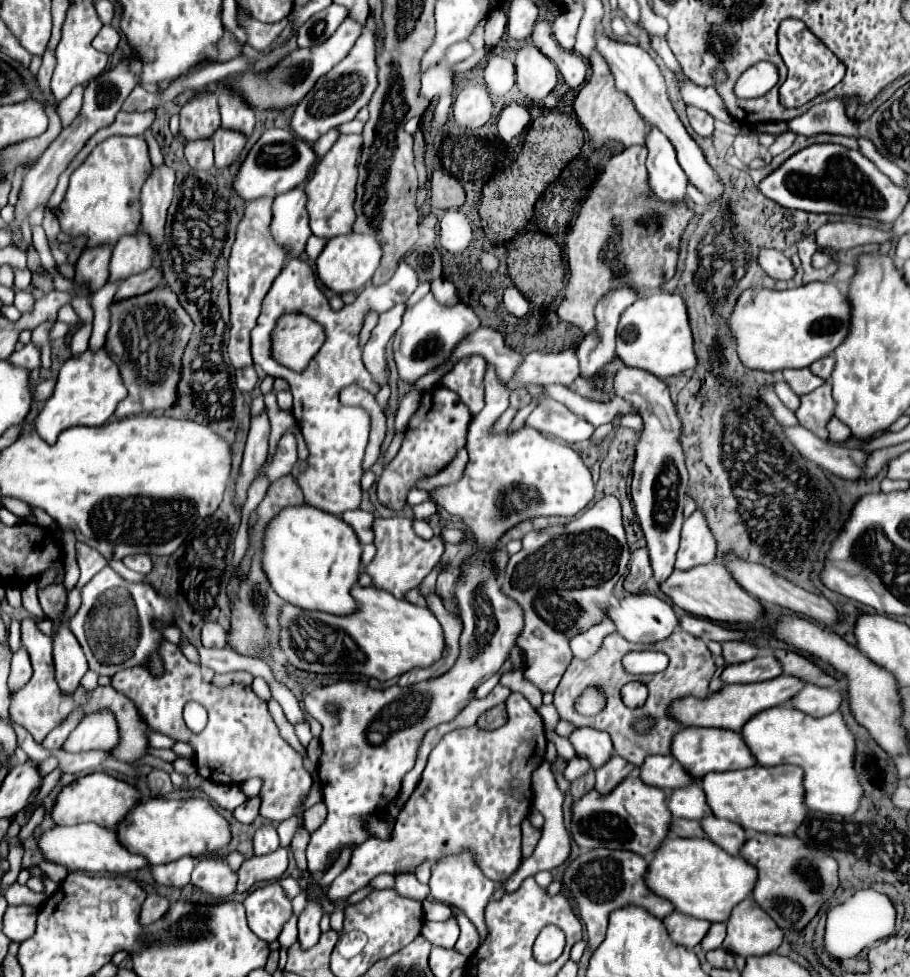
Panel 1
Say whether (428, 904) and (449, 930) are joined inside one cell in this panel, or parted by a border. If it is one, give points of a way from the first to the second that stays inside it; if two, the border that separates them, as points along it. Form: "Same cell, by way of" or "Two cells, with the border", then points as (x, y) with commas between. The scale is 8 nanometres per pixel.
Two cells, with the border (425, 921), (446, 921), (449, 920), (449, 917), (451, 917), (451, 915), (455, 912)

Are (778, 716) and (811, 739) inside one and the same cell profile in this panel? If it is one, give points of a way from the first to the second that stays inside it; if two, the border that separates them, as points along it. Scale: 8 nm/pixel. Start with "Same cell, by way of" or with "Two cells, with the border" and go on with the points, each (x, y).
Same cell, by way of (796, 729)

